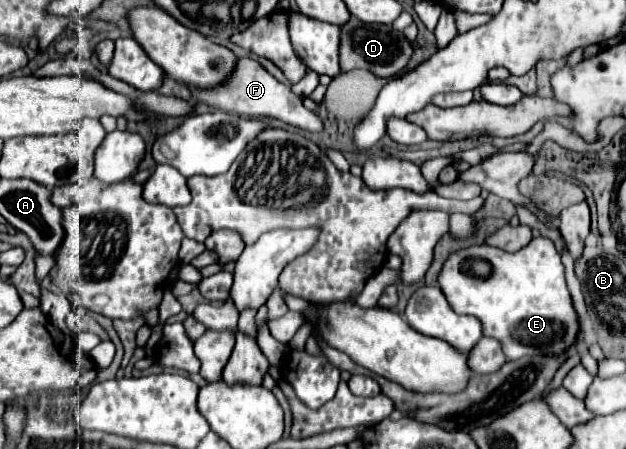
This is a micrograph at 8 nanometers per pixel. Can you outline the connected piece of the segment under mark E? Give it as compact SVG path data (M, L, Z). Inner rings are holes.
M534 237L516 253L490 245L470 245L454 251L442 265L438 285L456 313L480 319L482 335L496 339L506 359L562 353L566 347L574 345L580 331L560 253L546 237ZM482 265L488 267L486 277L478 277L478 273L484 273ZM476 267L480 267L480 271Z

